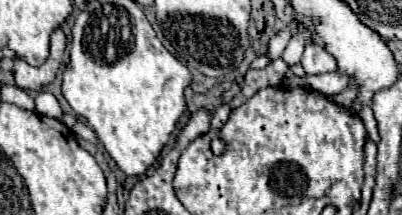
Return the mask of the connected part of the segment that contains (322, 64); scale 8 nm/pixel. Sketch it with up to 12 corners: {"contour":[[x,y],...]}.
{"contour":[[308,44],[302,56],[306,74],[338,68],[336,58],[320,44]]}

